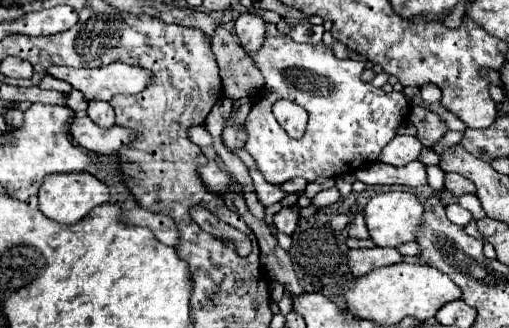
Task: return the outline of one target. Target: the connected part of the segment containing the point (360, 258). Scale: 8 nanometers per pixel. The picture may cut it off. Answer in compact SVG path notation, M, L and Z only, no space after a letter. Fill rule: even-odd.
M363 248L363 250L349 250L349 268L355 278L369 274L375 268L391 266L403 262L403 254L397 248Z

